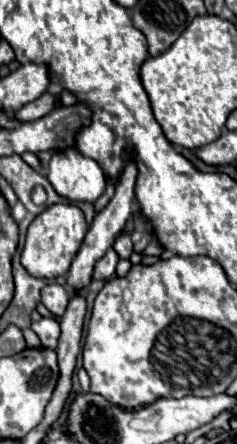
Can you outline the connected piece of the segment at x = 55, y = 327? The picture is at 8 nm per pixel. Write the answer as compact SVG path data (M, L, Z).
M53 316L41 318L37 322L31 322L31 330L39 336L39 340L41 340L41 344L45 348L51 348L51 350L57 348L57 340L59 340L59 332L61 330L59 330L59 322Z

